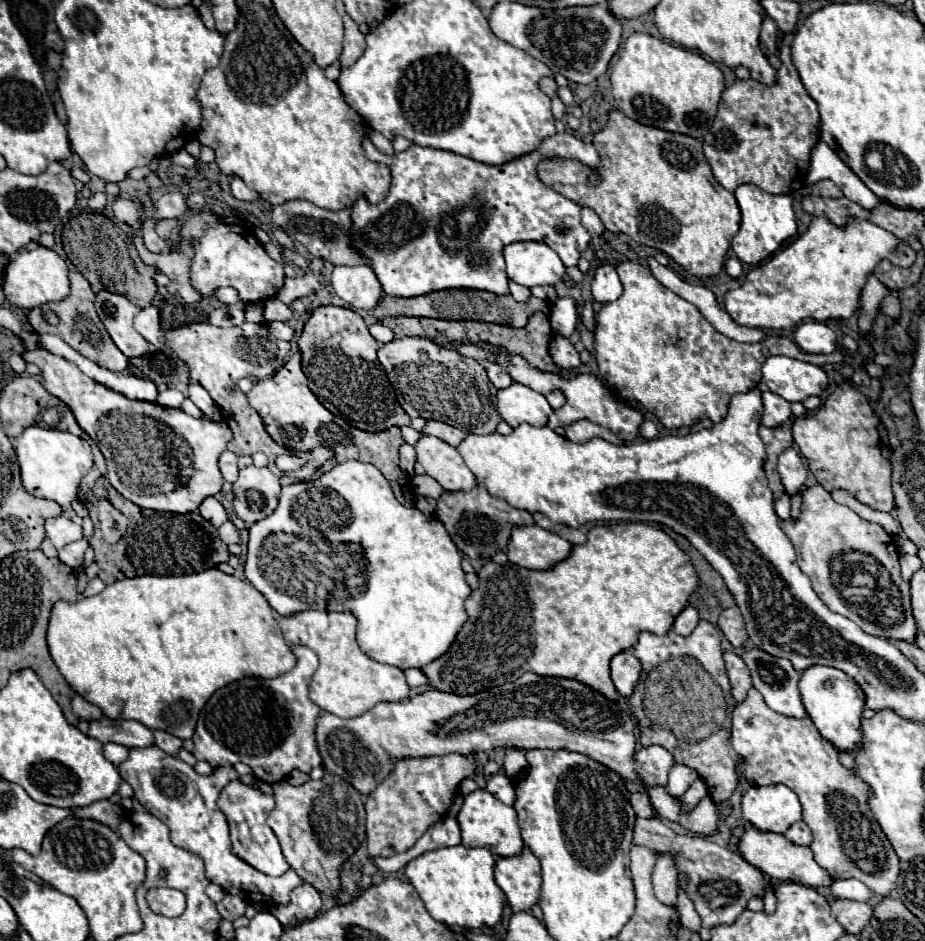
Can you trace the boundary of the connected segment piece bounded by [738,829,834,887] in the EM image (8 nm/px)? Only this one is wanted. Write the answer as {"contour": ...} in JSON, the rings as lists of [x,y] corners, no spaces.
{"contour":[[[748,829],[742,839],[740,839],[740,853],[742,857],[758,867],[760,871],[764,871],[768,877],[776,879],[776,881],[792,881],[792,883],[802,883],[808,887],[830,887],[832,885],[832,875],[822,869],[812,855],[812,849],[806,845],[796,845],[792,841],[788,841],[784,835],[778,833],[764,833],[758,829]]]}

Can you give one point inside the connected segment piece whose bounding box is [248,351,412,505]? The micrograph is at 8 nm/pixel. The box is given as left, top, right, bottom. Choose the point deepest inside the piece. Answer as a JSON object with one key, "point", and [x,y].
{"point":[292,415]}

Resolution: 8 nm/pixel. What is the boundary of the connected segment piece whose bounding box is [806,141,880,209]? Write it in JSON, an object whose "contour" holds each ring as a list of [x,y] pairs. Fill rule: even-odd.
{"contour":[[[818,141],[810,155],[810,171],[806,181],[816,183],[822,179],[834,181],[834,185],[838,185],[848,199],[866,209],[874,209],[880,203],[870,189],[864,189],[864,183],[856,177],[856,173],[852,173],[852,169],[824,141]]]}

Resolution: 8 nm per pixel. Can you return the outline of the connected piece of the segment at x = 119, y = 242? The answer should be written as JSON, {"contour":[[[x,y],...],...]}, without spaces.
{"contour":[[[94,211],[76,215],[64,225],[62,243],[64,243],[68,259],[90,281],[94,293],[102,289],[110,293],[120,293],[138,307],[148,307],[154,301],[158,291],[156,291],[156,283],[152,275],[156,273],[156,269],[150,265],[144,265],[138,251],[130,243],[130,239],[112,219]]]}

